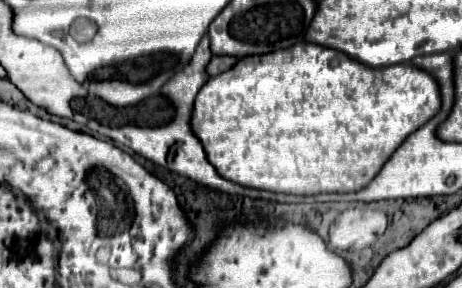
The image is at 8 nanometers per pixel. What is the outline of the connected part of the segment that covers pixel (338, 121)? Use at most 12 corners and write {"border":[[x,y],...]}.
{"border":[[300,43],[196,97],[224,179],[366,187],[438,115],[412,63]]}

